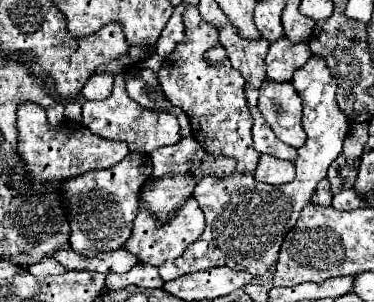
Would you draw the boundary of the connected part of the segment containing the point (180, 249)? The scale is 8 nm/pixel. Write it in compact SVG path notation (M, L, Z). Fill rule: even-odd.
M190 197L182 205L180 213L176 213L176 217L170 223L166 223L166 225L158 225L154 221L154 217L144 207L140 207L140 213L138 213L138 217L134 221L132 235L126 241L124 249L130 251L130 253L134 253L142 263L148 263L148 265L156 265L158 267L158 265L162 265L168 259L180 257L184 253L184 249L198 239L198 235L202 233L202 229L204 229L204 213L198 207L198 203L196 203L194 197Z

